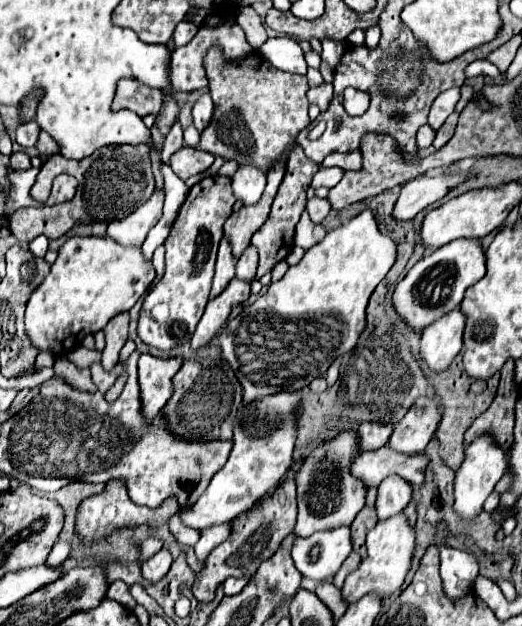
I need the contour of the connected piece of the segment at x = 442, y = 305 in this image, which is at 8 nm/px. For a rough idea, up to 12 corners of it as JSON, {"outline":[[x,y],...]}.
{"outline":[[480,240],[436,248],[394,290],[424,330],[486,274]]}

